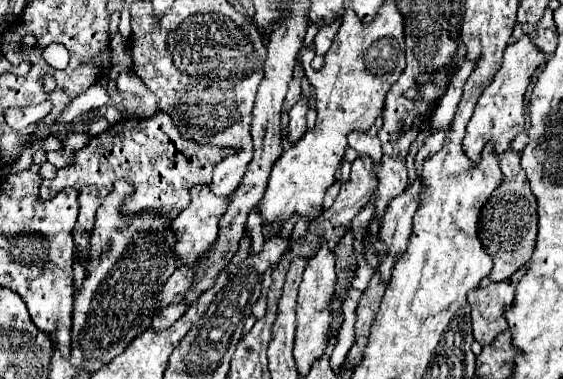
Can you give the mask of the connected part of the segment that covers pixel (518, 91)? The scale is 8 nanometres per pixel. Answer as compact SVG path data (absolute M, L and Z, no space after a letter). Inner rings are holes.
M529 34L519 38L515 44L507 46L501 70L497 72L493 82L483 90L481 98L477 100L475 112L473 112L473 116L467 124L467 134L463 138L463 150L473 162L479 162L479 154L481 154L487 140L495 142L497 154L503 154L509 148L509 142L519 132L523 132L523 128L525 128L525 116L523 116L523 112L525 112L525 106L523 106L525 90L531 82L533 72L543 64L545 64L545 54L539 46L535 46L535 42L531 40Z

